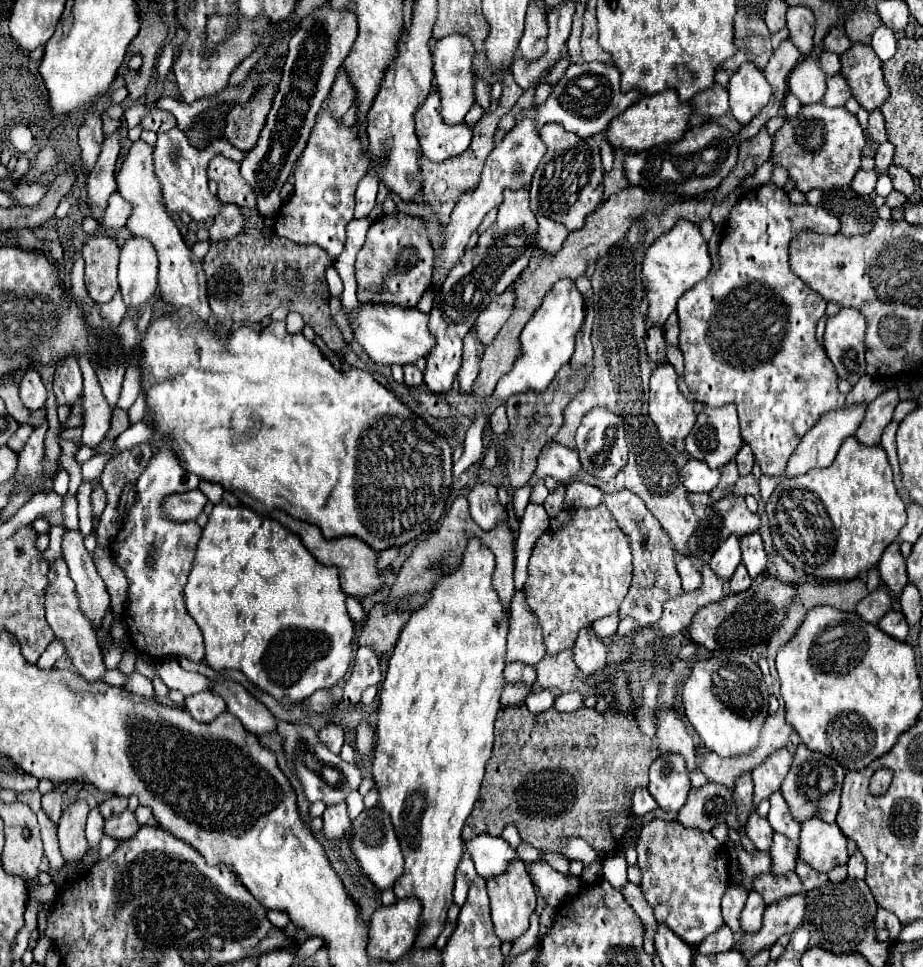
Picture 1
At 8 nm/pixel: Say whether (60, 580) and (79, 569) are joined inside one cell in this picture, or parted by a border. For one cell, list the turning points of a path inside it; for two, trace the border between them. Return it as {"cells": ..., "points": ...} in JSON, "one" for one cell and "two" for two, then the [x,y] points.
{"cells":"two","points":[[64,557],[70,576],[75,582],[76,592],[84,616],[88,618],[93,629],[97,631]]}

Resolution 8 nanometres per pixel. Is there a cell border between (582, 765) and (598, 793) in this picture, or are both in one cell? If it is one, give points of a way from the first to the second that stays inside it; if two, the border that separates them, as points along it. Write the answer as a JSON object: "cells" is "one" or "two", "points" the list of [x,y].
{"cells":"one","points":[[595,779]]}

